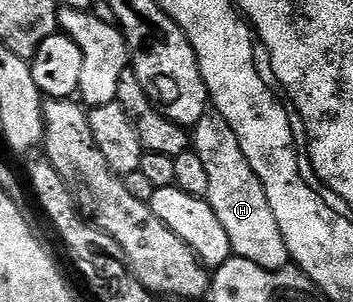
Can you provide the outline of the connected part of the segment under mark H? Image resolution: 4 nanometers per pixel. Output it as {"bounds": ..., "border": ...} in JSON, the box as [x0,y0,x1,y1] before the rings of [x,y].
{"bounds":[192,111,291,270],"border":[[[207,111],[206,115],[200,118],[200,122],[192,129],[192,150],[200,154],[208,173],[208,194],[205,199],[209,200],[212,210],[216,210],[216,218],[224,226],[228,233],[231,253],[237,259],[247,260],[264,270],[280,270],[291,263],[290,251],[284,242],[284,234],[280,234],[280,226],[276,222],[276,214],[272,214],[272,206],[268,202],[268,194],[260,182],[260,178],[252,170],[248,158],[244,158],[244,150],[240,150],[240,138],[228,126],[224,117],[216,111]]]}

